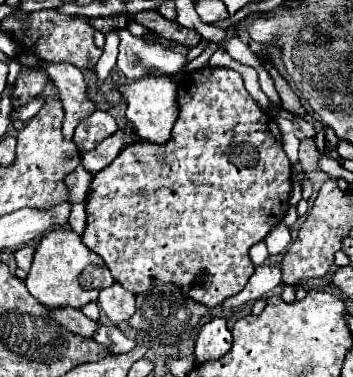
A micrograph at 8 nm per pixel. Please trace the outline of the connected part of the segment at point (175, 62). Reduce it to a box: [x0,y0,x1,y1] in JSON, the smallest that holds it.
[113,28,187,80]

